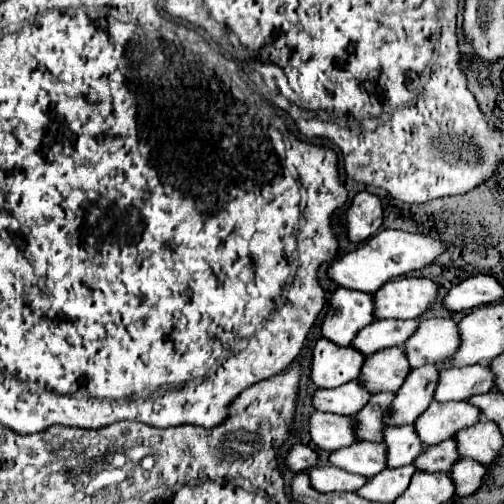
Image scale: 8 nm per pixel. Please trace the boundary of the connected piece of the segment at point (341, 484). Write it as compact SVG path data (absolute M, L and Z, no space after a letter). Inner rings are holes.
M316 466L308 476L318 492L358 492L368 482L368 478L344 472L336 466Z

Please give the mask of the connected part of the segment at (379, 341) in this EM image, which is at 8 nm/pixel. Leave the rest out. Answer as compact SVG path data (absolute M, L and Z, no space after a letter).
M420 318L416 320L374 320L366 328L362 328L352 340L354 348L360 348L366 356L390 348L402 346L420 326Z

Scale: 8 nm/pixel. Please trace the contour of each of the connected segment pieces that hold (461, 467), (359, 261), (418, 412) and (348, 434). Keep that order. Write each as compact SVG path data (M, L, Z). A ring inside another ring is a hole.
M460 458L456 468L450 470L450 476L456 480L456 496L470 496L474 494L488 474L484 464L478 464L472 458Z
M382 230L376 236L368 238L368 242L364 242L354 252L348 252L342 258L334 260L330 264L328 274L338 286L362 290L362 292L376 292L392 278L406 276L414 270L422 270L422 268L430 266L448 248L450 248L450 244L446 240L434 238L428 234L412 234L412 232L404 232L404 230Z
M434 364L412 370L408 380L404 382L404 388L396 392L396 400L392 402L392 412L388 416L388 426L414 424L432 404L436 386L438 368Z
M314 412L310 418L310 436L318 448L334 452L358 442L356 420L332 412Z

